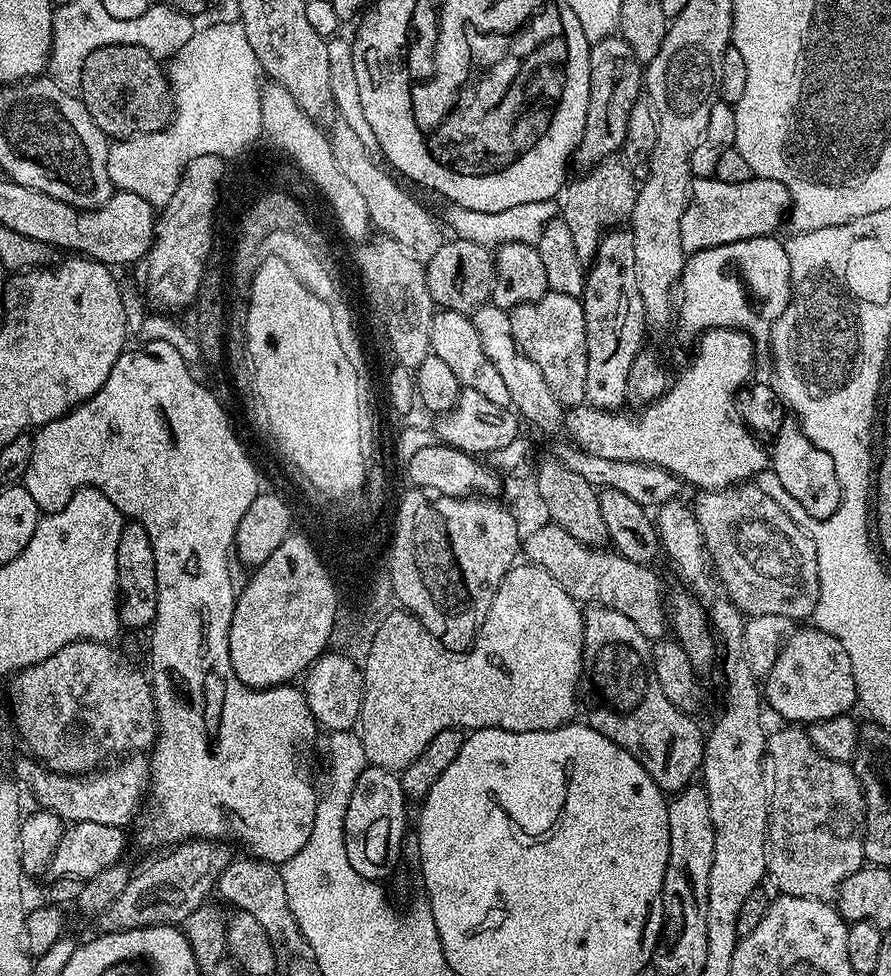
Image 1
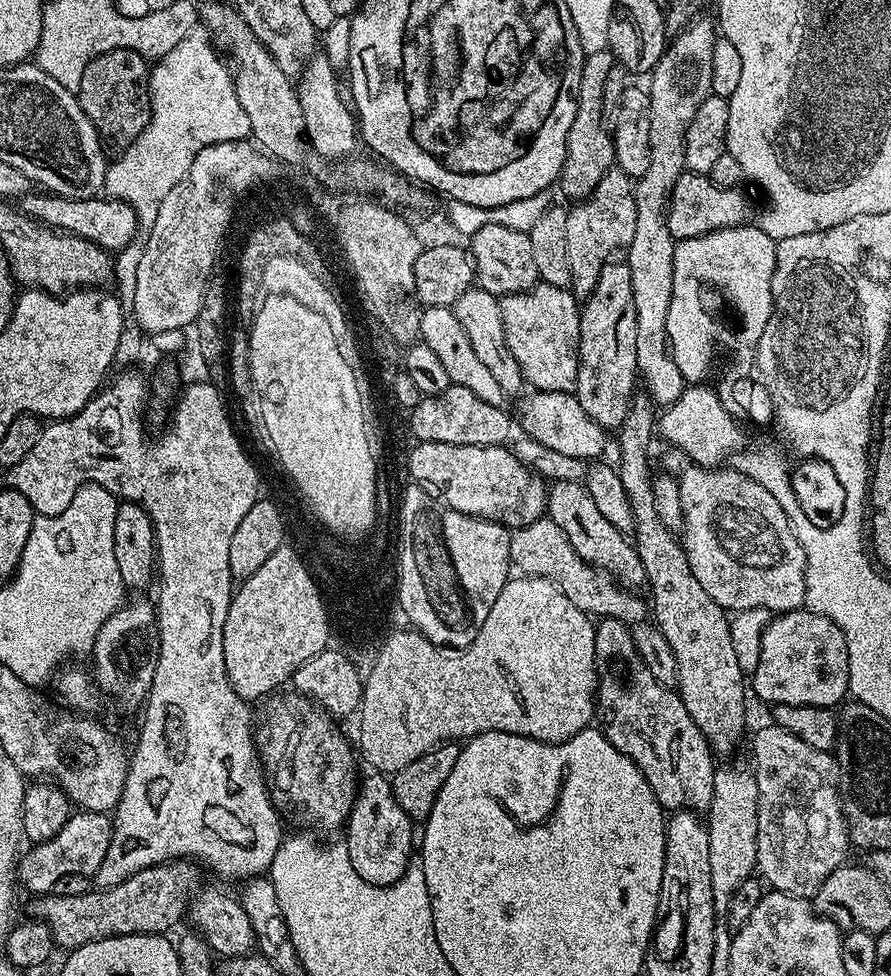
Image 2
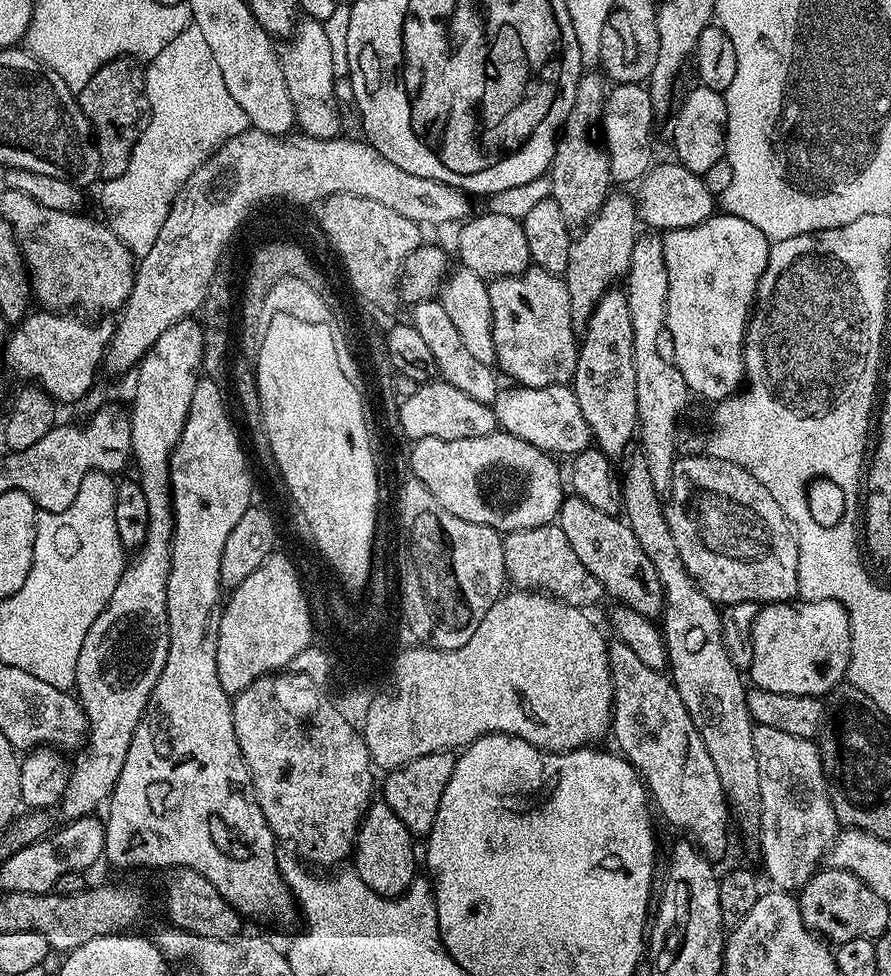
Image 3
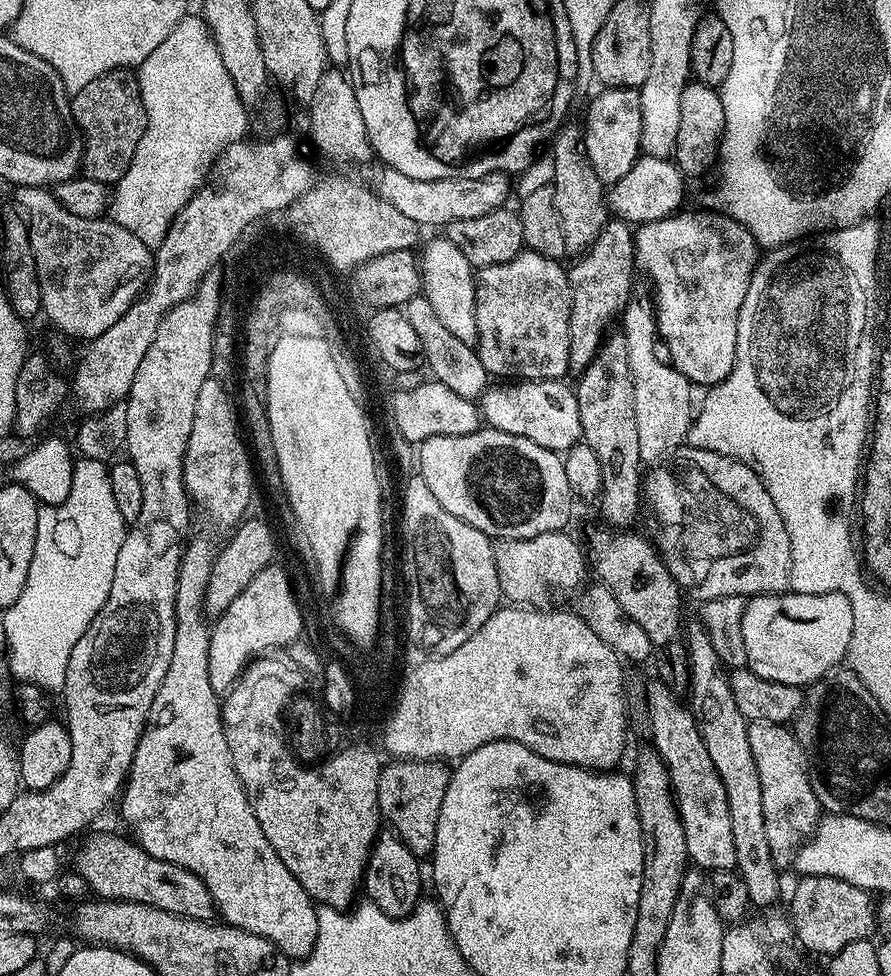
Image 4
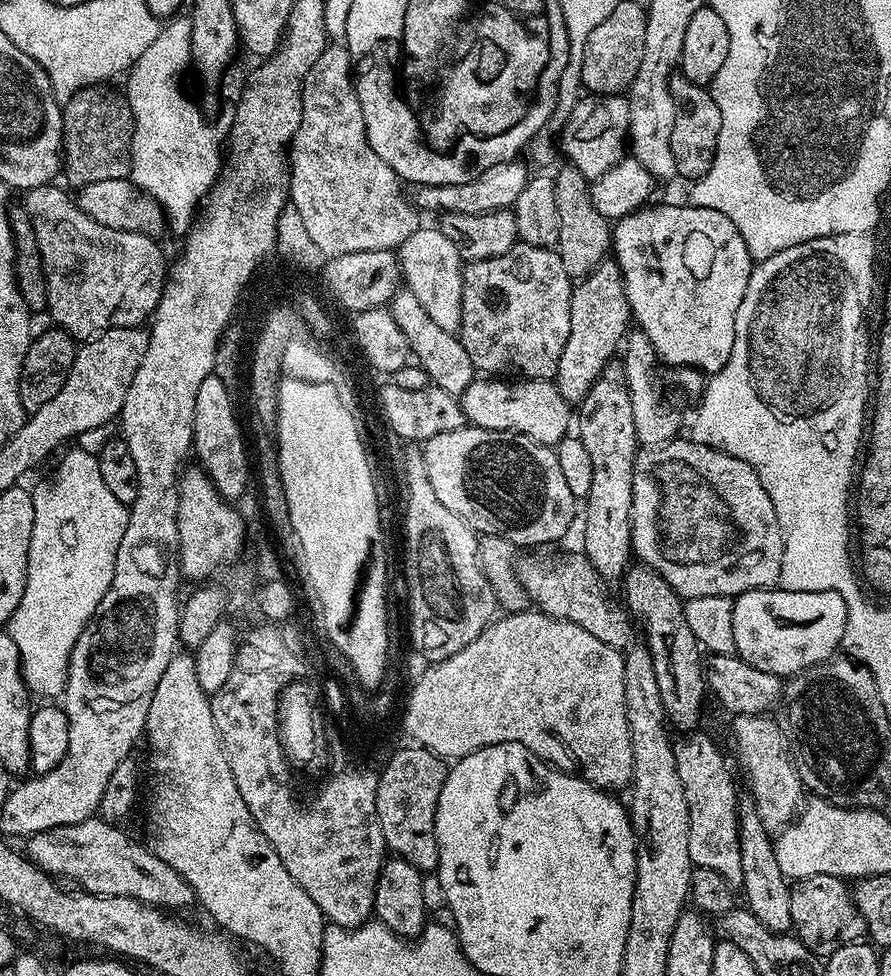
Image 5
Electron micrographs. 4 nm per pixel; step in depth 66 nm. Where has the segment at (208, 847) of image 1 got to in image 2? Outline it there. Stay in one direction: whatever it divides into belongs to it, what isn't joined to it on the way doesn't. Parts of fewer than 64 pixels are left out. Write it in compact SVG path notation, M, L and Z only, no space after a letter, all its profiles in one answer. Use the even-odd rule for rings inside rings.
M177 858L167 864L143 868L118 886L93 889L77 897L59 897L42 894L30 904L29 915L44 921L51 932L53 943L60 949L71 950L106 937L134 935L163 935L183 921L191 897L201 887L201 867L191 861Z

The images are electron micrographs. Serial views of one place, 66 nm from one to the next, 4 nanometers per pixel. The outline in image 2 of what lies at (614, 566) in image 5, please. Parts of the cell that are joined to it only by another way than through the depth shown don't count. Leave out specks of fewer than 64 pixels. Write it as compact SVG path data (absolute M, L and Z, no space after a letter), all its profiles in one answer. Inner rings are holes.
M609 262L598 274L598 283L583 301L580 310L580 345L578 346L578 382L574 395L594 418L606 430L619 430L626 422L630 402L638 388L638 314L634 314L634 285L630 282L630 266L627 262Z

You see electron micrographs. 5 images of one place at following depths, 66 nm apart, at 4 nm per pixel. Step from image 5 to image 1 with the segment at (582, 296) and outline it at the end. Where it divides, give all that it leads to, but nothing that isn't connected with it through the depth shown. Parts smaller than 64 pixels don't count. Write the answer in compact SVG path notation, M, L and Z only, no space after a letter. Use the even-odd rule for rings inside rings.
M619 155L607 156L602 162L592 165L575 180L565 183L562 199L559 201L559 211L570 226L570 235L574 237L574 250L583 262L591 262L596 257L596 251L605 232L615 229L629 219L634 210L638 177L632 173L630 166Z

